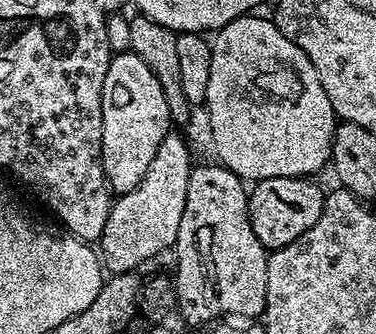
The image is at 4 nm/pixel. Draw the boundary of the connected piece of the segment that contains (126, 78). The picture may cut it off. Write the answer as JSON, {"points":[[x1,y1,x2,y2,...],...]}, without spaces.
{"points":[[135,52,112,55,103,90,103,168,116,193,133,190,145,178,157,146,172,128,169,102,157,74]]}

